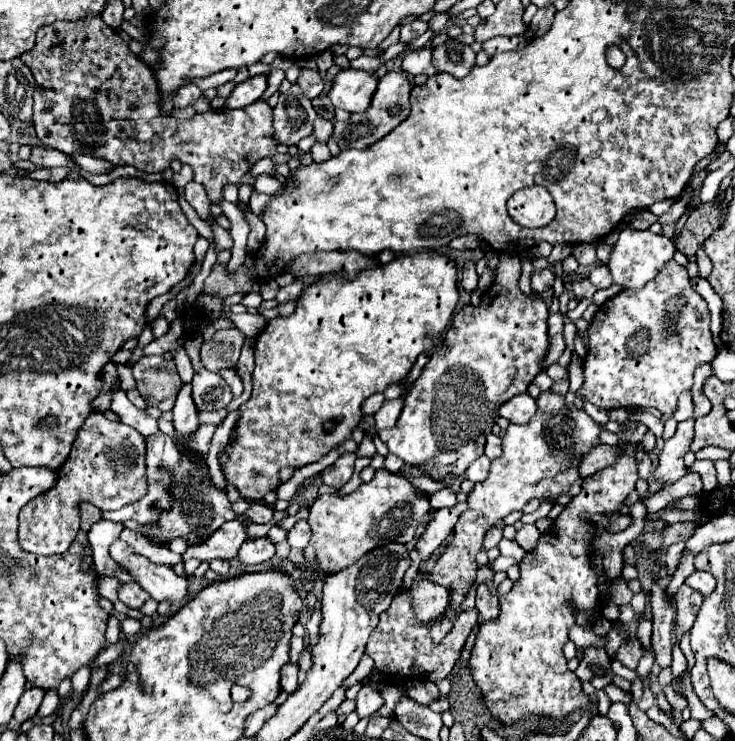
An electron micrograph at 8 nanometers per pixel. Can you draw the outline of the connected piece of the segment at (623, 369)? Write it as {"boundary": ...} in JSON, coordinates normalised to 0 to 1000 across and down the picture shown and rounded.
{"boundary":[[[918,352],[907,355],[907,360],[897,366],[897,377],[888,377],[872,393],[845,393],[815,414],[810,430],[804,433],[801,474],[793,484],[796,514],[782,533],[826,555],[842,549],[872,549],[897,552],[902,560],[913,563],[921,555],[924,533],[929,528],[940,528],[943,522],[946,495],[976,482],[965,436],[967,422],[962,409],[943,390],[935,363]]]}

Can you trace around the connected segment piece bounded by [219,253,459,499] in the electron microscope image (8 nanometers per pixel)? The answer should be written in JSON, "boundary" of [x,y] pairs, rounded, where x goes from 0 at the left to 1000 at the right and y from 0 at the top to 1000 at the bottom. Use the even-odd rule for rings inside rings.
{"boundary":[[[559,341],[559,344],[543,344],[540,350],[535,350],[527,358],[516,358],[507,363],[494,366],[486,377],[472,379],[472,377],[434,377],[431,382],[426,382],[420,390],[415,390],[412,401],[407,401],[407,412],[401,417],[399,425],[393,428],[374,428],[369,433],[363,433],[358,449],[352,449],[352,457],[347,464],[347,497],[344,499],[344,528],[336,544],[331,544],[325,549],[325,565],[320,574],[320,590],[303,603],[303,609],[298,611],[298,625],[306,636],[306,644],[312,652],[317,652],[322,657],[322,663],[336,671],[336,673],[358,673],[366,663],[380,657],[380,633],[385,630],[412,630],[420,625],[434,622],[442,611],[448,611],[456,601],[461,601],[464,595],[478,590],[478,582],[488,574],[494,555],[491,547],[497,544],[499,536],[518,530],[527,525],[527,520],[532,514],[543,514],[548,509],[554,509],[554,503],[559,501],[559,495],[565,493],[567,482],[581,474],[589,471],[592,457],[597,457],[597,452],[603,449],[603,444],[608,441],[619,412],[622,412],[624,395],[622,395],[622,363],[619,355],[614,350],[608,350],[605,344],[595,344],[595,341]]]}

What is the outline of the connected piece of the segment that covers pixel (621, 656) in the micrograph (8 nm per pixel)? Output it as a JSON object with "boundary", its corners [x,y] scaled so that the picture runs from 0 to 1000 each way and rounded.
{"boundary":[[[859,862],[853,870],[845,870],[839,879],[839,889],[856,903],[867,903],[867,895],[872,889],[872,868],[867,862]]]}

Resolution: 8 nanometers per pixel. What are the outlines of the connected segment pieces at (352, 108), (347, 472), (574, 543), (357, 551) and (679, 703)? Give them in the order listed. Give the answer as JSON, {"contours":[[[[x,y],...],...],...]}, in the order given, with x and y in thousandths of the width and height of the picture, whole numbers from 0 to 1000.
{"contours":[[[[467,93],[453,107],[448,134],[456,144],[475,152],[494,152],[513,123],[513,107],[505,99],[486,93]]],[[[480,611],[464,614],[450,630],[445,630],[439,636],[439,652],[450,655],[456,660],[464,660],[480,641],[480,625],[483,625],[483,614]]],[[[853,603],[837,628],[793,646],[790,665],[777,673],[777,679],[758,698],[752,714],[747,719],[739,719],[731,738],[722,746],[717,746],[706,760],[709,779],[701,787],[698,798],[682,808],[679,833],[671,838],[660,838],[654,843],[641,881],[638,900],[644,908],[644,919],[649,922],[652,930],[657,930],[657,943],[663,957],[679,976],[698,978],[714,970],[763,973],[785,957],[801,957],[804,943],[793,935],[788,914],[780,906],[774,906],[771,889],[766,884],[766,873],[769,868],[774,868],[774,849],[782,843],[785,827],[818,830],[818,822],[820,822],[820,808],[818,808],[820,800],[815,795],[818,776],[804,762],[807,744],[801,744],[801,733],[810,722],[810,709],[807,703],[790,700],[790,692],[801,692],[801,695],[839,692],[848,684],[853,668],[864,660],[867,646],[869,646],[869,638],[867,638],[867,622],[864,622],[864,603]]],[[[513,633],[510,644],[502,652],[494,652],[486,663],[469,671],[461,671],[461,668],[434,668],[431,671],[431,676],[423,682],[423,690],[420,690],[420,706],[423,706],[426,725],[423,725],[423,733],[415,738],[415,752],[429,771],[437,771],[437,773],[461,771],[483,760],[491,749],[497,749],[507,738],[524,735],[529,727],[540,727],[543,733],[562,730],[565,714],[570,711],[576,698],[584,692],[584,687],[586,687],[584,671],[576,668],[573,660],[567,660],[556,646],[540,638],[532,638],[527,633]]],[[[902,927],[902,935],[907,938],[907,945],[913,949],[916,957],[929,960],[929,957],[936,953],[935,945],[931,941],[921,938],[921,935],[916,933],[916,927]]]]}

